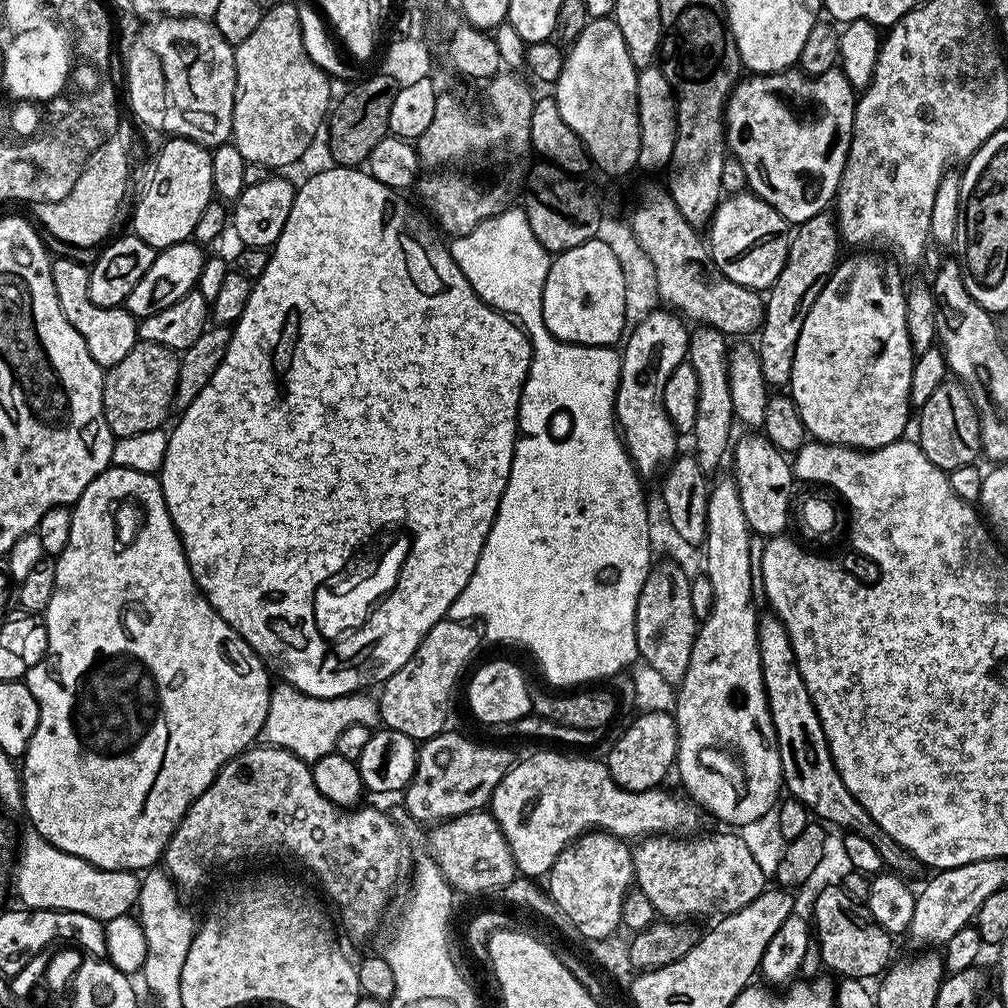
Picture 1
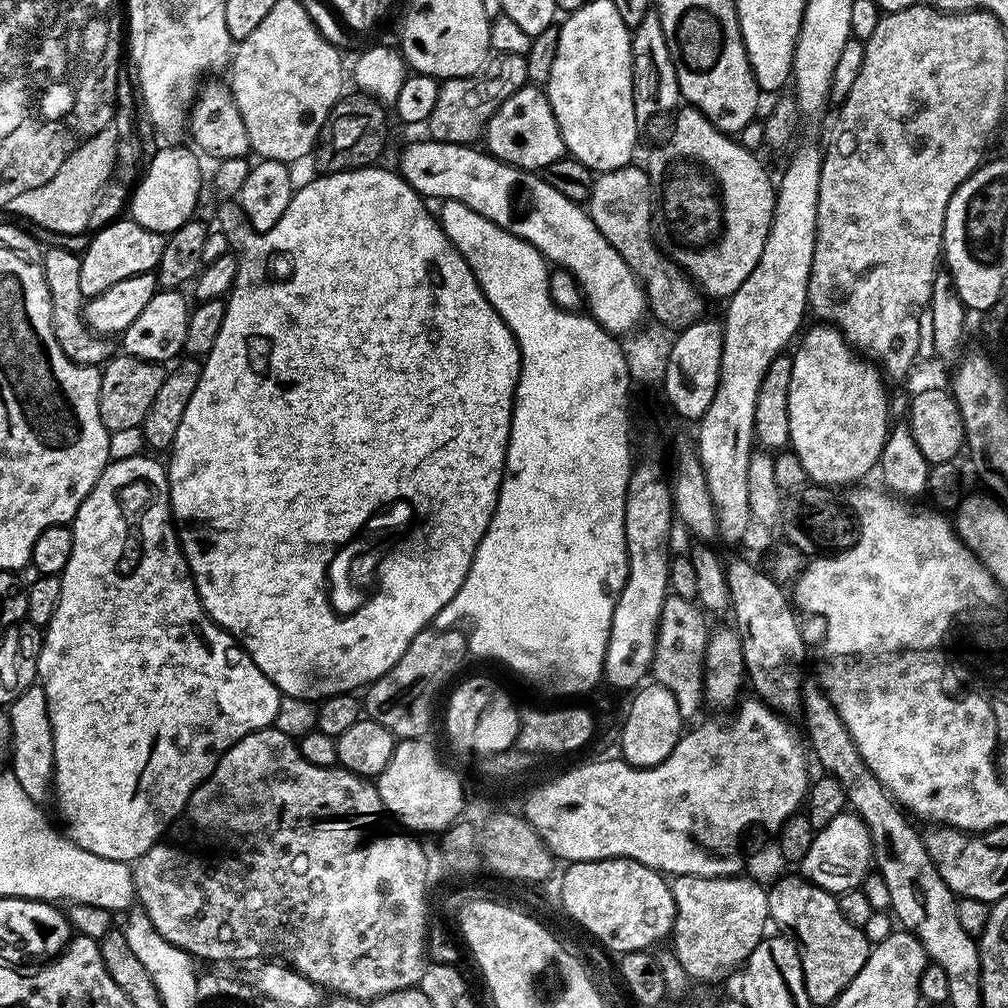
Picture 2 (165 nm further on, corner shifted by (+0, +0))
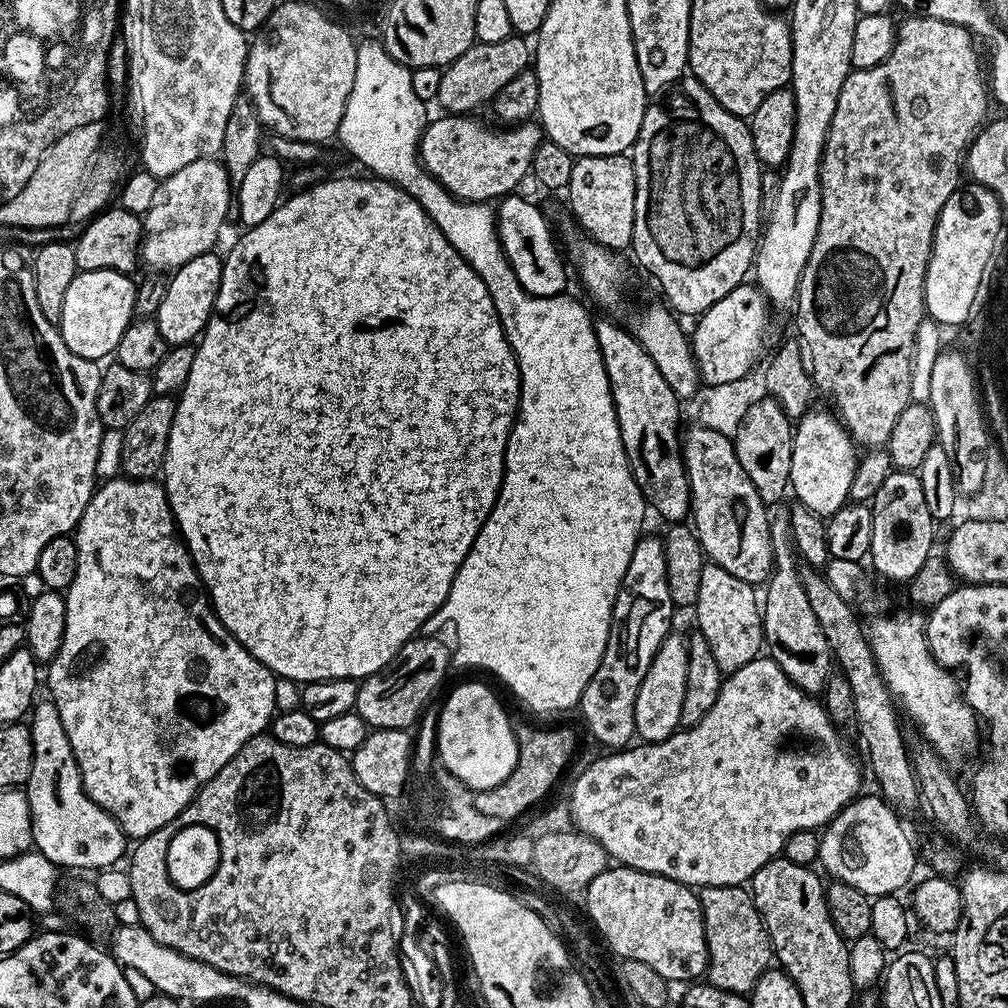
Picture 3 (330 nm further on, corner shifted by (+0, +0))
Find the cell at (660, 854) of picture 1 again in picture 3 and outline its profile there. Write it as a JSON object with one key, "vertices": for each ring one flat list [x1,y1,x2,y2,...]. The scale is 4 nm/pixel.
{"vertices":[[704,886,698,892,700,912,704,916,704,937,708,943,707,983,727,992,751,993,760,973,769,971,774,953,764,919,747,887]]}

